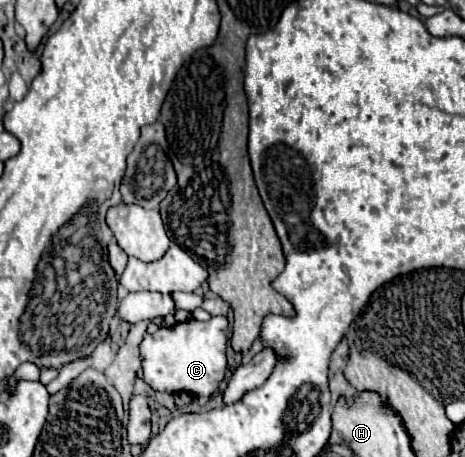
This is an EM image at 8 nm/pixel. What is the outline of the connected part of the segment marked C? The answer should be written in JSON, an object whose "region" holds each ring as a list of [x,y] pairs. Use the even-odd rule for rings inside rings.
{"region":[[[214,316],[208,322],[198,322],[198,320],[188,320],[182,324],[174,324],[174,326],[166,326],[166,328],[158,328],[154,334],[146,334],[138,346],[140,352],[140,362],[142,362],[142,380],[156,392],[190,392],[194,396],[202,396],[202,398],[210,398],[220,382],[226,376],[226,344],[228,344],[228,320],[226,316]]]}

